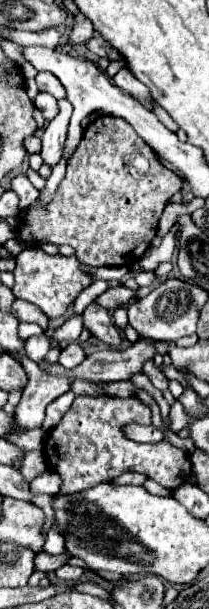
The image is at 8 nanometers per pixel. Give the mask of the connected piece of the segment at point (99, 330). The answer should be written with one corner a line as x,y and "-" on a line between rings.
91,303
83,311
83,321
85,321
85,327
91,331
91,335
101,339
109,347
119,347
123,343
123,337
121,337
117,325
111,321
107,309

